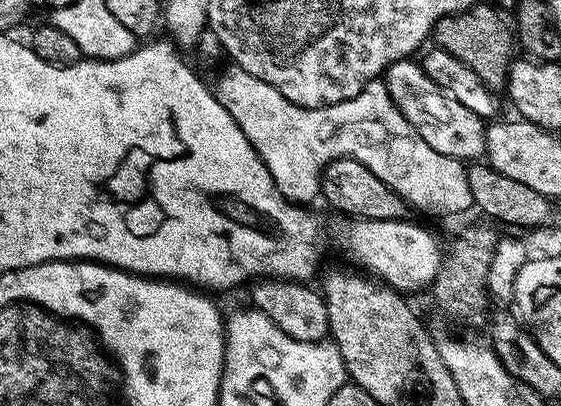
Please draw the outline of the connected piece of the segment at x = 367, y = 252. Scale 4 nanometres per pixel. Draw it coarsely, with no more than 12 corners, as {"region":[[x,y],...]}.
{"region":[[352,219],[353,264],[401,293],[435,279],[442,247],[399,219]]}

